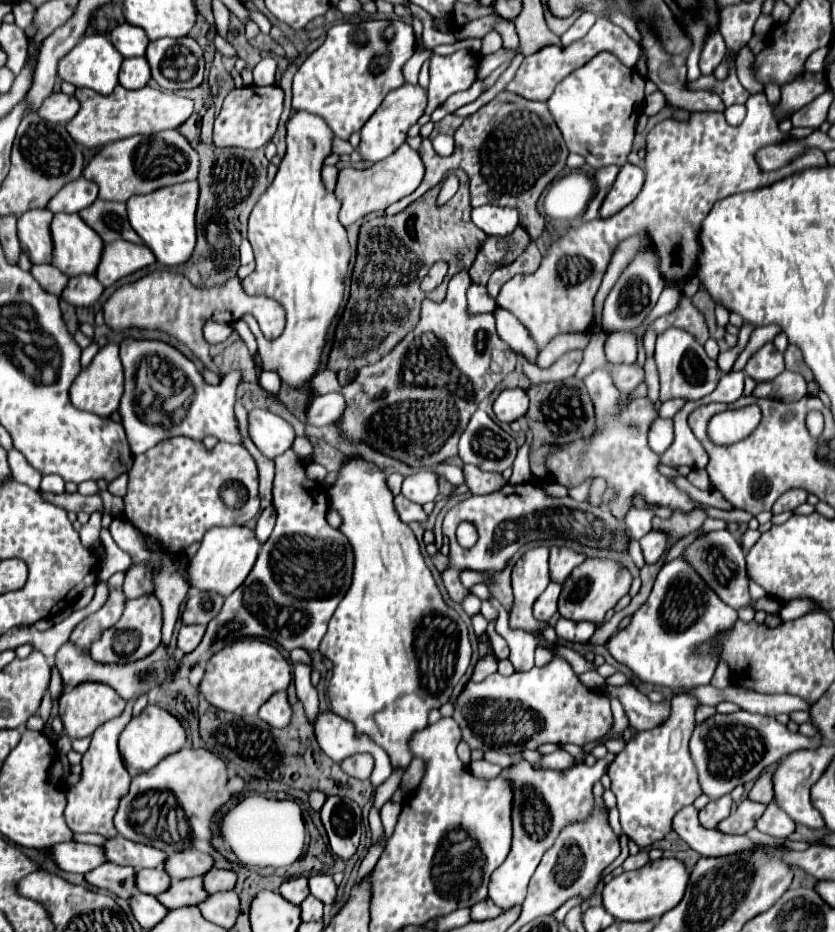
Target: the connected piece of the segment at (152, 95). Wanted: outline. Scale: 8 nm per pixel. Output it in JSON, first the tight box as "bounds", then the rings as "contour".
{"bounds":[67,85,193,149],"contour":[[[121,85],[115,87],[111,95],[99,95],[91,89],[77,89],[77,101],[81,103],[79,113],[67,123],[69,135],[83,147],[95,149],[107,143],[131,137],[131,135],[151,135],[165,129],[177,129],[189,115],[193,113],[193,101],[175,93],[159,91],[158,88],[143,87],[137,91],[129,91]]]}

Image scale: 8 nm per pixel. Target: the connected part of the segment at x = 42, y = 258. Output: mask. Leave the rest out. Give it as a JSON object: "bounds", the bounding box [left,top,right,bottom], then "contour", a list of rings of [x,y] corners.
{"bounds":[17,209,53,263],"contour":[[[31,209],[17,221],[17,233],[23,251],[31,263],[49,263],[51,259],[51,225],[53,213],[49,209]]]}

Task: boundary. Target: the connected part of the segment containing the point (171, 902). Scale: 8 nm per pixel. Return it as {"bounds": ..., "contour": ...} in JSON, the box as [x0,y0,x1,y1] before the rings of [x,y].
{"bounds":[157,877,207,909],"contour":[[[197,877],[173,881],[167,891],[157,895],[159,903],[165,905],[167,909],[177,909],[177,907],[185,907],[185,905],[197,905],[205,897],[207,897],[207,893],[203,893],[203,883]]]}

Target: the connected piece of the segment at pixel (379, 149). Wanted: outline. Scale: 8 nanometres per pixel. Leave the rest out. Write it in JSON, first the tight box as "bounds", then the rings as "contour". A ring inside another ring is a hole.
{"bounds":[359,83,427,163],"contour":[[[405,83],[403,87],[391,91],[391,95],[387,95],[387,99],[381,103],[379,111],[375,111],[375,115],[361,129],[361,143],[359,143],[361,157],[365,161],[377,163],[377,161],[389,157],[391,153],[395,153],[405,143],[407,129],[411,125],[415,125],[417,119],[425,113],[425,107],[427,107],[427,89],[423,89],[419,85]]]}

